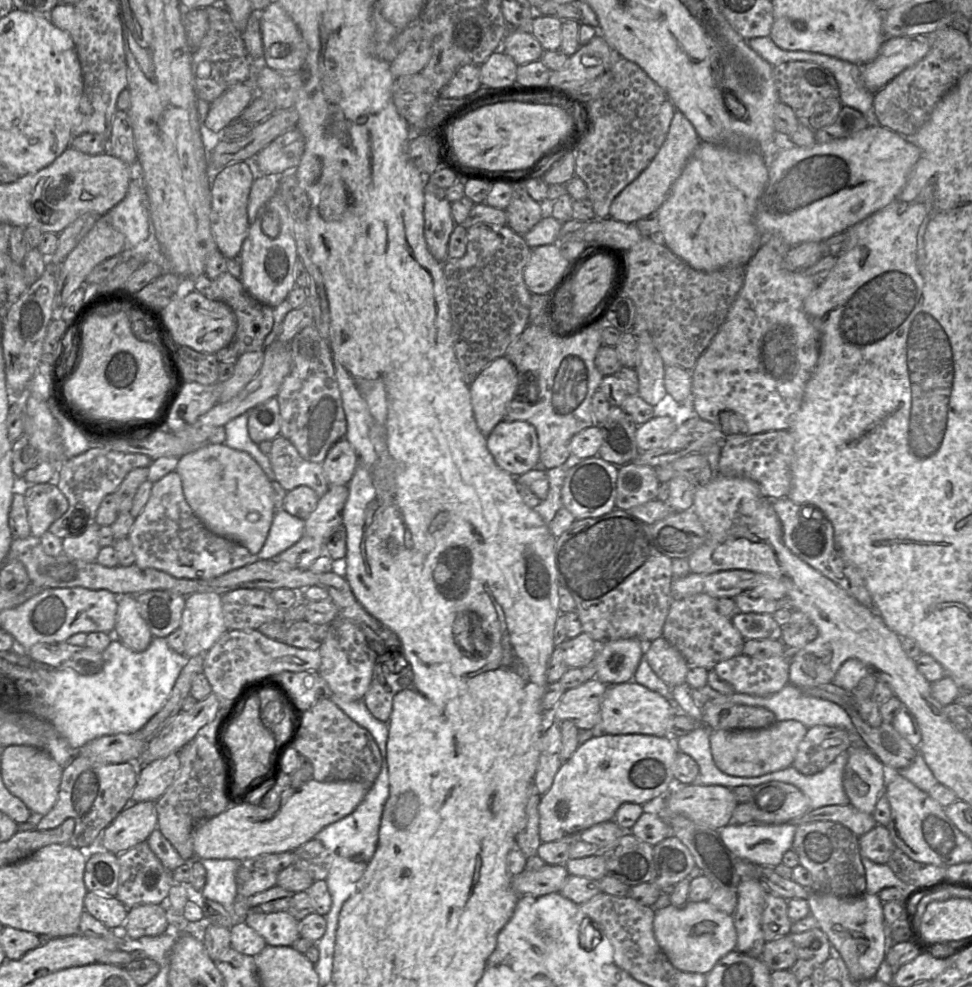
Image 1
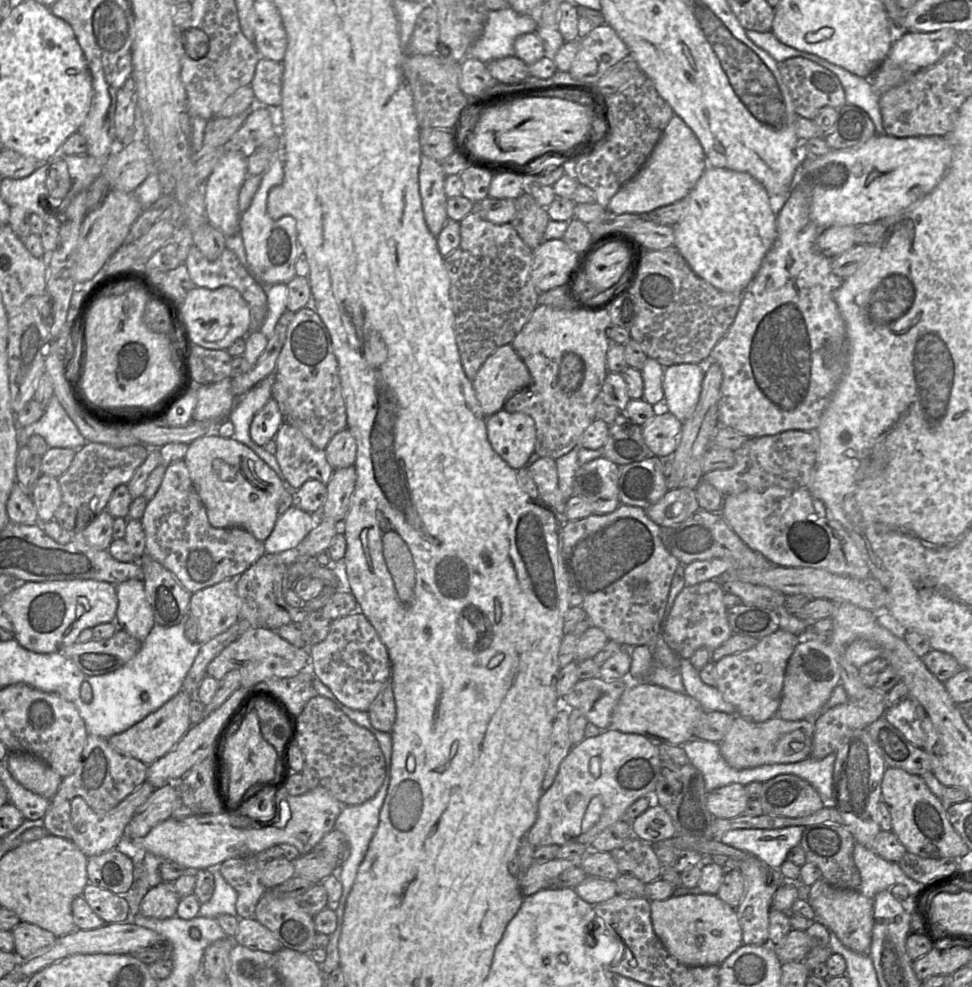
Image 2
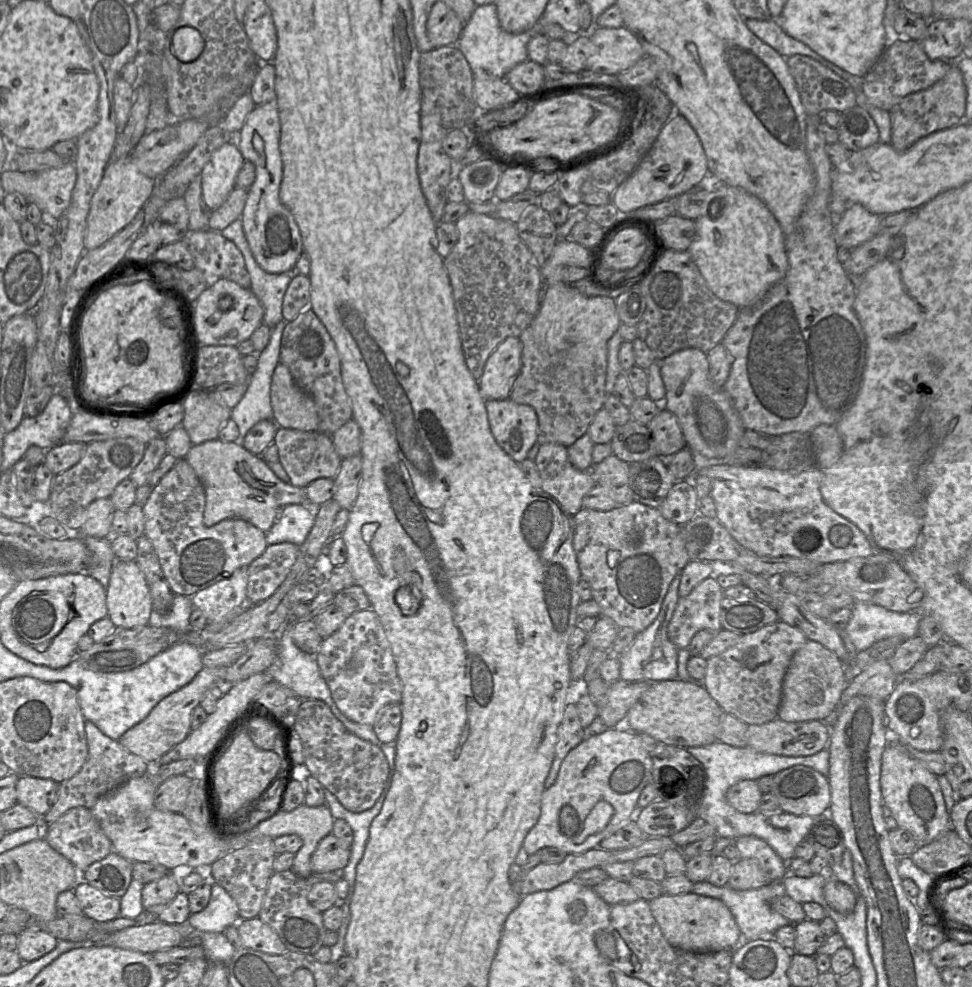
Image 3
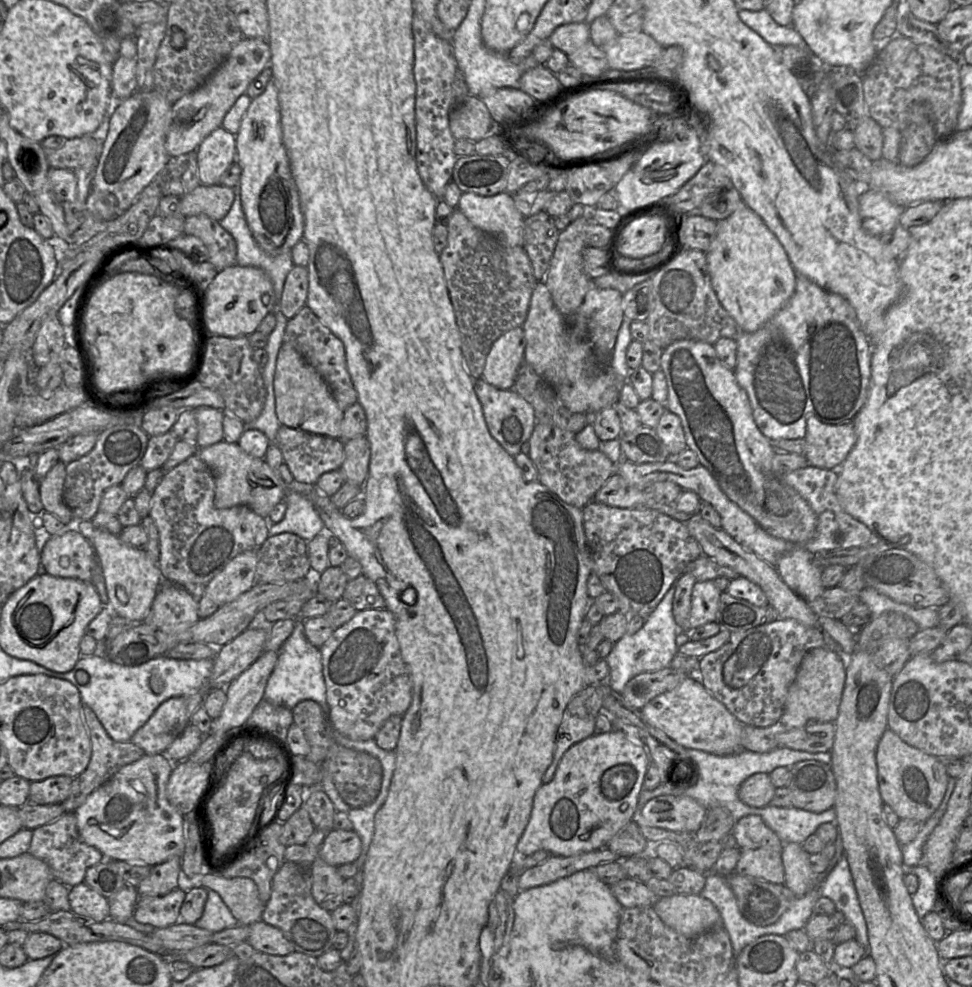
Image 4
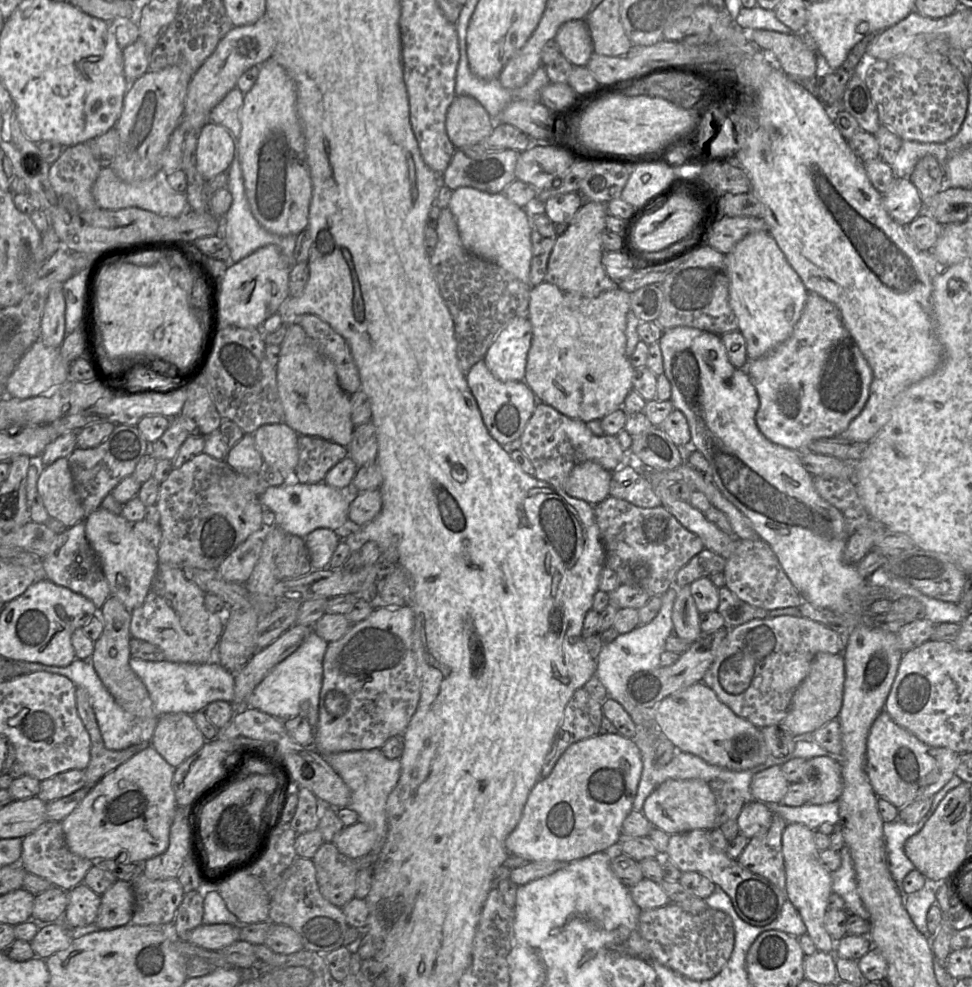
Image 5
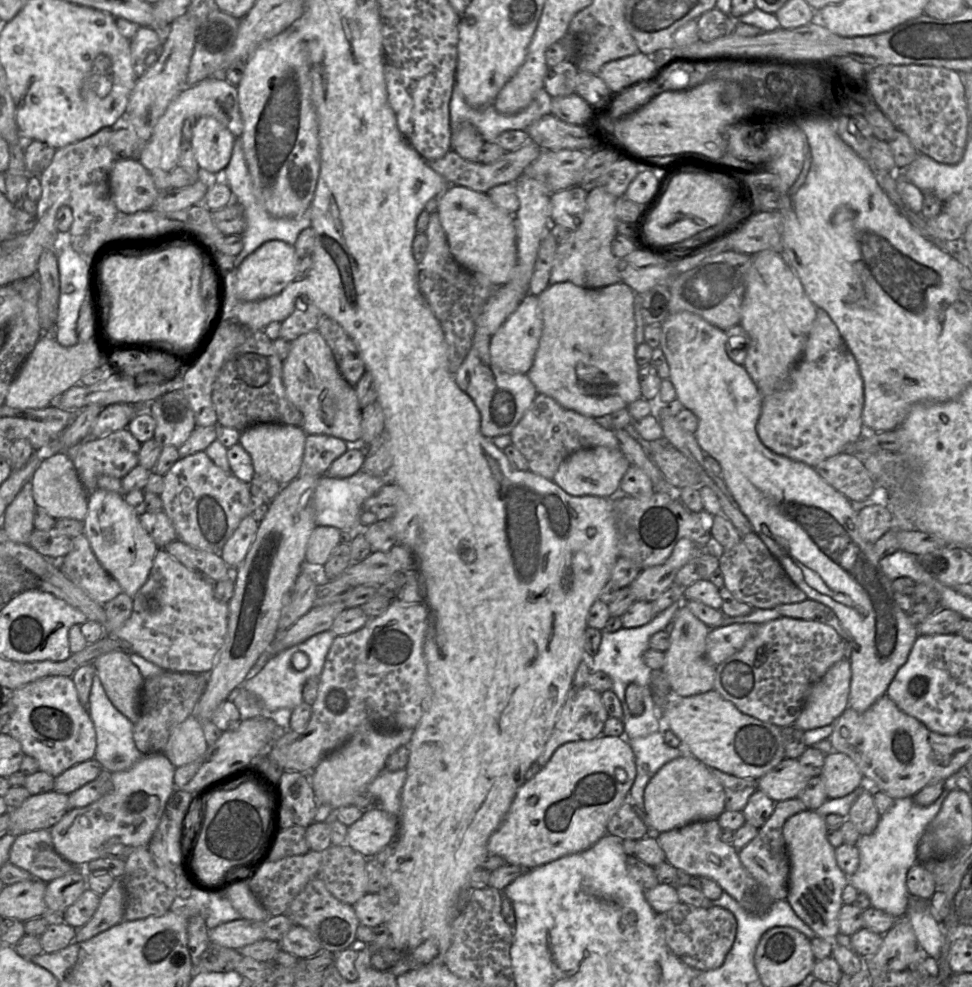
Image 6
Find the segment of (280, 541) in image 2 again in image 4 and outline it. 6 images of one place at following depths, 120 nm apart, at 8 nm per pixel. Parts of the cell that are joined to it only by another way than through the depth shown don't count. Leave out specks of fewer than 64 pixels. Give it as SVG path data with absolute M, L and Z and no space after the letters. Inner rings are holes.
M298 493L288 494L282 502L286 503L283 519L271 525L269 536L283 532L294 533L309 542L317 534L325 531L325 525L312 503Z

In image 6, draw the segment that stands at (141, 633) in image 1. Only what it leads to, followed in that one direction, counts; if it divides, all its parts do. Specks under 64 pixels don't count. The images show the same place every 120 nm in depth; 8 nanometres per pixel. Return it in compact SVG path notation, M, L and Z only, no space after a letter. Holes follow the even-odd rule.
M102 488L88 494L88 513L83 524L84 535L97 560L117 580L122 592L134 597L147 581L159 548L134 509L125 501L124 494Z

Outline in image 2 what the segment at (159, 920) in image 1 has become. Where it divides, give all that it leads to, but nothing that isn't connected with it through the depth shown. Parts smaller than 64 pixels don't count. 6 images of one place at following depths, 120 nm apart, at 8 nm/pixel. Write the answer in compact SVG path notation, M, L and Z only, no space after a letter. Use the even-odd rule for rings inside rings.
M162 882L151 888L140 904L140 914L149 918L168 919L176 915L180 897L173 883Z

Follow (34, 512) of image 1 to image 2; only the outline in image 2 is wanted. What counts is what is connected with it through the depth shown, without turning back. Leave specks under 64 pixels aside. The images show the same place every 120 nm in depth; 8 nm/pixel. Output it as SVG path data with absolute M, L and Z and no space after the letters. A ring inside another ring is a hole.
M41 474L32 489L30 497L37 511L38 523L53 520L54 513L62 502L57 478Z

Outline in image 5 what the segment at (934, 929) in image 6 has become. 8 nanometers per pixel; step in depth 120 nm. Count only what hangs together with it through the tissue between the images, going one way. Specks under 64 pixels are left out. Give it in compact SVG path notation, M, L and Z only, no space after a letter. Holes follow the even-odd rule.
M926 878L922 889L905 895L904 907L908 912L916 928L931 943L933 936L927 928L927 913L929 908L936 902L934 881Z

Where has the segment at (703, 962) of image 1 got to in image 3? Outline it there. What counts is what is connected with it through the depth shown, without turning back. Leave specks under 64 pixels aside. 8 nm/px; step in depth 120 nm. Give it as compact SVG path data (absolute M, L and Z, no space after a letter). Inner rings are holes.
M694 893L676 896L662 894L651 900L649 906L664 938L677 949L710 953L735 949L742 942L741 932L732 913L718 899Z

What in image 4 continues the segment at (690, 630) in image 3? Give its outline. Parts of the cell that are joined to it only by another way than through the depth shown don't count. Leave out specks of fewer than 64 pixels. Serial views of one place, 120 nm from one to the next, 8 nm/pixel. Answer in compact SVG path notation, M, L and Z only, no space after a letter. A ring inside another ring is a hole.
M712 580L695 583L691 596L690 630L717 621L720 595L721 591Z

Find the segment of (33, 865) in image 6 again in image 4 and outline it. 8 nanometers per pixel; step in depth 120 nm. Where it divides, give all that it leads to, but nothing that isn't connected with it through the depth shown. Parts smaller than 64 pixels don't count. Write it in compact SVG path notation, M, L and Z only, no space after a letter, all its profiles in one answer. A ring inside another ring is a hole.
M64 813L54 821L33 829L29 853L43 860L49 866L54 879L68 887L84 882L88 868L109 862L98 849L83 841L77 828L77 819L74 813Z

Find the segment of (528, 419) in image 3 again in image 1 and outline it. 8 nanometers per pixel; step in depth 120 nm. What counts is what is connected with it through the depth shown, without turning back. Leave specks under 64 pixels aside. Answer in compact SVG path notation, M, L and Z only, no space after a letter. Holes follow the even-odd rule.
M500 421L486 437L496 464L512 476L534 469L539 460L536 429L526 421Z

